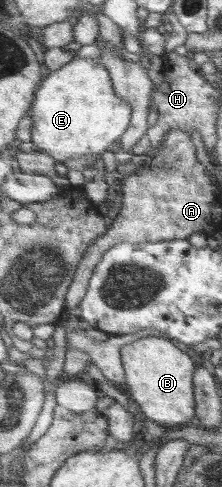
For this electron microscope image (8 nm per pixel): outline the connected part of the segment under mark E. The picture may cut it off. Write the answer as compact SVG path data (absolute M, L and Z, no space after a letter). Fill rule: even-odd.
M79 59L63 65L41 83L30 111L31 144L47 152L56 163L90 153L103 153L131 125L132 107L117 95L109 70L95 59Z

